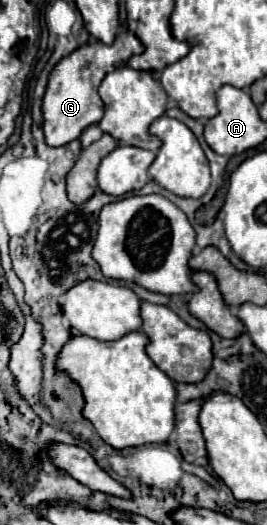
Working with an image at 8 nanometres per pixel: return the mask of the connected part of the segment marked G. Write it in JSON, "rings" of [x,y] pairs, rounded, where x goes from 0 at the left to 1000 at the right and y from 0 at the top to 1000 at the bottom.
{"rings":[[[449,63],[419,86],[367,82],[322,82],[247,105],[187,139],[180,170],[157,192],[157,215],[165,215],[165,257],[172,272],[195,280],[247,276],[300,261],[300,253],[382,227],[390,200],[367,181],[367,166],[382,150],[434,128],[464,128],[494,105],[517,105],[539,97],[539,86],[509,74],[502,63]]]}

